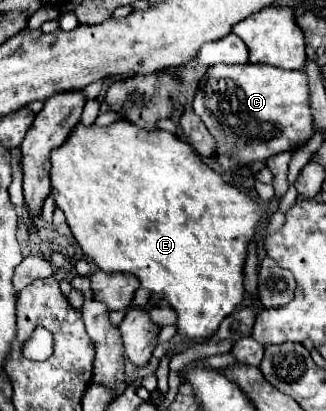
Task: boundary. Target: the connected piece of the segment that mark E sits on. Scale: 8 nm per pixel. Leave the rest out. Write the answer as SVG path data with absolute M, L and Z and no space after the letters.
M115 121L107 127L85 127L85 125L77 125L73 129L73 133L69 135L67 143L63 143L59 149L55 149L51 153L51 189L55 195L55 205L63 209L67 223L73 231L73 237L77 241L77 245L83 249L85 257L89 261L93 261L101 271L107 273L125 273L125 275L135 275L141 283L143 289L147 289L153 295L163 297L163 301L167 301L167 305L177 313L177 333L189 341L207 341L211 339L221 321L231 315L237 305L243 303L245 299L245 287L243 287L243 279L245 279L245 261L247 261L247 247L251 243L251 239L255 237L257 227L263 223L263 209L249 197L245 195L239 187L235 187L233 183L227 183L217 171L213 171L209 165L205 165L201 161L201 157L189 147L189 143L181 141L177 135L163 131L163 129L153 129L153 131L145 131L137 125L131 125L127 121Z

